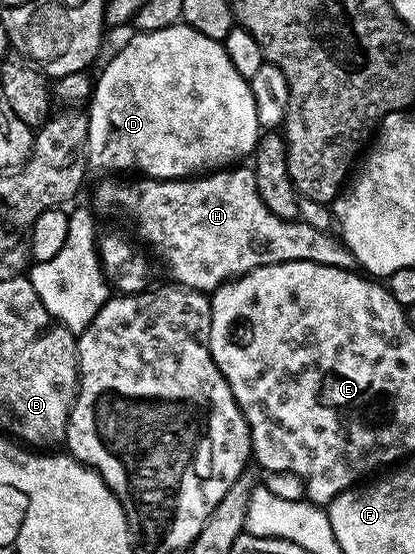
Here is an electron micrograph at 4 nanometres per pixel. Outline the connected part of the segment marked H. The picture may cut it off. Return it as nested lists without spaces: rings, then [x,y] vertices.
[[[227,167],[217,171],[207,172],[205,175],[195,176],[193,179],[179,179],[177,181],[155,181],[153,179],[134,179],[138,181],[102,181],[94,189],[94,201],[102,209],[111,209],[114,213],[123,213],[123,215],[138,228],[139,235],[162,256],[162,261],[166,264],[166,273],[174,280],[171,282],[173,282],[175,286],[184,289],[195,289],[207,295],[213,294],[214,290],[219,289],[224,282],[235,277],[242,277],[245,273],[251,273],[254,269],[259,269],[265,265],[288,263],[289,261],[311,261],[312,263],[331,265],[332,267],[340,267],[341,269],[355,268],[356,262],[354,256],[347,251],[345,245],[342,244],[337,236],[312,227],[307,221],[301,219],[285,221],[276,215],[272,215],[272,211],[268,211],[268,207],[264,207],[264,203],[260,199],[260,191],[258,190],[253,168],[238,168],[239,167]]]

